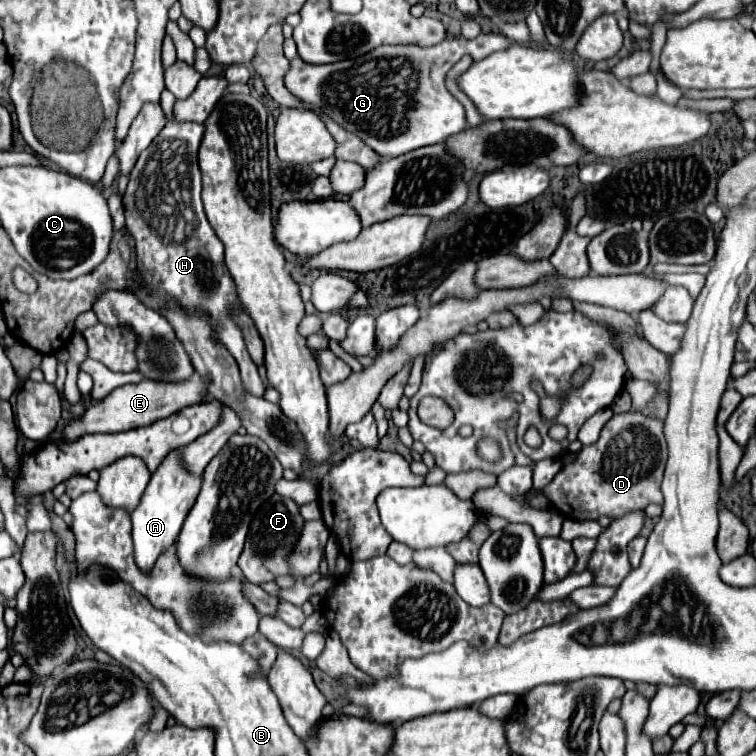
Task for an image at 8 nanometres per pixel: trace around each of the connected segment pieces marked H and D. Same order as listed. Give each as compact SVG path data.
M165 89L161 93L160 105L166 113L166 127L158 137L140 153L134 169L130 171L130 183L124 193L126 227L136 241L138 269L142 275L142 287L138 299L158 311L164 297L170 295L194 313L202 309L216 319L216 339L232 353L240 367L240 377L246 393L264 397L266 385L258 375L258 367L252 363L242 333L228 309L240 305L234 281L224 265L224 245L214 235L200 199L200 169L198 169L198 147L204 135L204 125L178 123L174 121L173 107L176 98Z
M626 411L626 413L616 413L600 431L600 437L592 445L584 445L582 451L578 453L578 459L564 469L558 471L558 475L552 479L550 485L546 485L544 495L548 501L568 519L576 521L588 521L588 519L598 519L600 515L606 517L622 517L628 511L634 509L644 509L650 503L662 503L662 475L666 467L666 457L668 457L668 445L664 439L664 423L658 419L652 419L644 413L638 411Z

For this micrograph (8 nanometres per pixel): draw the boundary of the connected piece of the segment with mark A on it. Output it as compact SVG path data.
M174 449L168 453L162 461L162 465L152 473L152 479L142 495L142 501L138 503L138 509L132 513L132 537L134 537L134 559L136 565L144 571L148 571L158 555L168 549L176 539L182 529L182 523L194 505L198 493L202 487L202 475L190 473L182 465L180 449Z

